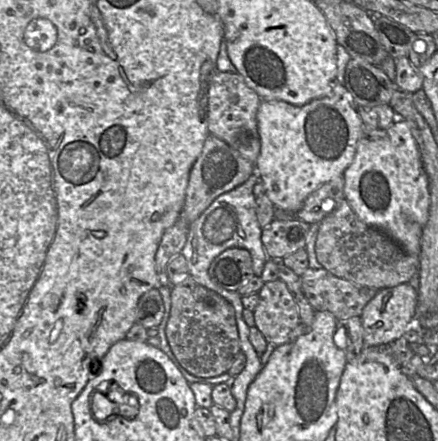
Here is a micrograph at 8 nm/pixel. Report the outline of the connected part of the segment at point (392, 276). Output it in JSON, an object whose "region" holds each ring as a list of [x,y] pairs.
{"region":[[[346,198],[338,204],[333,212],[319,222],[315,253],[321,266],[333,275],[357,285],[378,290],[408,283],[419,271],[419,255],[406,253],[384,232],[359,219]]]}

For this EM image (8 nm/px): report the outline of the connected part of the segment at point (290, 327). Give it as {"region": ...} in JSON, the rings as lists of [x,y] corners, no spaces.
{"region":[[[281,279],[264,283],[258,295],[259,303],[253,310],[255,326],[268,343],[275,346],[287,343],[290,340],[290,333],[301,323],[294,295]]]}

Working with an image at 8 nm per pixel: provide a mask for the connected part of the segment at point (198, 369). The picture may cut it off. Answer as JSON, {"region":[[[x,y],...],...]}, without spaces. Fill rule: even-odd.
{"region":[[[191,275],[183,277],[171,287],[171,310],[166,335],[179,363],[197,377],[209,378],[227,373],[240,352],[233,306],[215,291],[197,283]]]}

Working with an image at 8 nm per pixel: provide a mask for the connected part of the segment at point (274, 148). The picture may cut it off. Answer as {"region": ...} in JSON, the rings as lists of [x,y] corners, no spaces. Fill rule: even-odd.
{"region":[[[337,81],[330,95],[302,106],[262,100],[257,111],[257,128],[261,141],[261,151],[255,163],[259,181],[263,182],[265,193],[274,206],[290,212],[299,211],[305,199],[322,184],[343,175],[354,159],[359,141],[366,136],[353,97],[344,84]]]}

